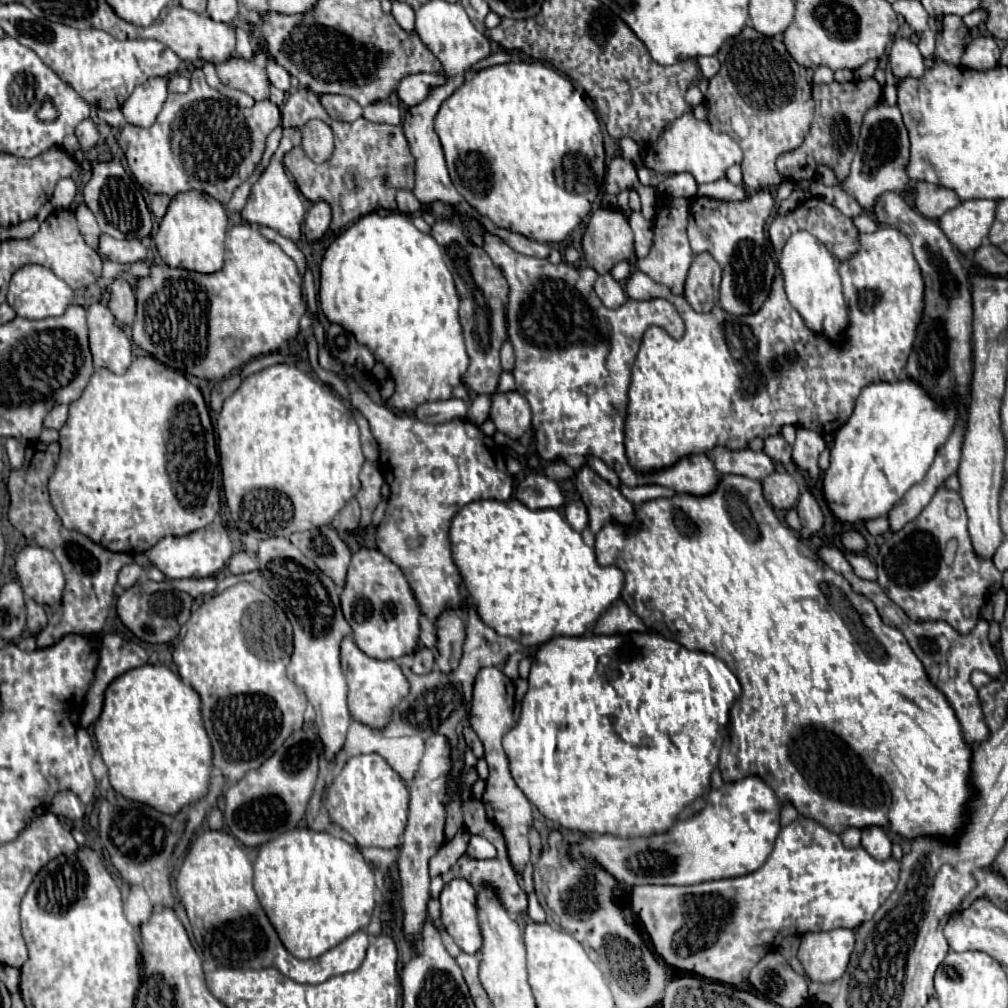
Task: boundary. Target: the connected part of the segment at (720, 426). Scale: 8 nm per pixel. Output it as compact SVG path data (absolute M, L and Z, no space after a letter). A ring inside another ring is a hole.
M879 227L875 233L859 233L859 251L839 263L839 273L843 281L843 297L847 309L851 305L851 311L847 311L849 323L837 343L825 335L813 333L805 325L803 317L787 301L783 275L773 279L769 297L757 313L731 315L725 313L721 305L715 305L709 313L697 313L683 295L673 295L669 287L655 283L645 273L631 273L625 283L629 297L669 299L679 309L687 327L679 341L657 325L651 325L643 335L633 365L625 429L625 449L631 465L635 465L639 473L645 473L673 465L687 453L709 453L717 443L727 449L745 449L751 439L777 435L785 425L817 433L833 433L847 423L865 385L871 381L897 381L903 377L923 309L923 277L911 253L909 239L895 227ZM689 351L693 351L693 357L687 355ZM771 381L777 381L777 389L771 387Z

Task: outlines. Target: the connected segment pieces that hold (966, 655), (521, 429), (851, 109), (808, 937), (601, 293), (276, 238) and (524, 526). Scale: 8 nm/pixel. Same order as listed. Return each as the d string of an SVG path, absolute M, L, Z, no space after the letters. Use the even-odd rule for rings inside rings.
M819 549L817 551L825 565L829 565L831 569L835 569L837 573L843 573L843 577L847 577L847 581L851 581L851 587L857 593L863 593L867 599L871 599L879 611L881 617L885 617L891 625L895 625L897 629L901 629L901 633L905 635L909 647L913 649L913 653L917 655L917 659L923 663L925 673L929 675L931 683L947 697L949 705L955 709L955 715L961 723L963 729L963 739L967 745L977 745L981 741L987 739L987 725L983 725L983 715L979 709L979 699L977 699L977 689L971 685L971 673L983 671L991 677L999 677L1001 673L1001 665L999 659L987 639L987 631L989 631L989 623L985 619L981 619L977 623L977 627L969 633L969 635L961 635L957 633L951 625L947 625L945 621L933 621L933 623L915 623L909 617L905 617L905 613L881 591L881 587L875 581L867 581L855 575L853 567L849 565L849 561L845 559L843 551L839 549Z
M495 391L491 393L489 419L495 423L497 431L511 439L519 439L531 427L531 409L527 399L517 391Z
M871 77L865 81L847 81L847 83L821 83L813 85L813 101L815 101L815 119L811 123L811 129L803 141L793 151L781 153L777 157L777 171L781 177L791 181L803 181L813 179L817 165L825 163L833 167L839 181L847 177L853 155L857 151L857 139L859 139L859 127L865 111L871 105L877 105L881 101L881 85Z
M833 929L827 933L805 933L797 957L805 975L815 983L833 983L843 977L855 949L853 929Z
M599 275L595 281L595 293L603 301L605 307L619 307L625 301L625 293L621 299L621 285L611 275Z
M268 227L260 228L260 231L269 240L276 242L296 263L299 273L303 277L307 270L307 262L303 252L290 239L287 239Z
M517 499L511 501L473 501L465 505L451 521L451 547L455 565L463 573L465 587L477 603L483 623L499 635L507 635L525 647L539 647L555 635L581 637L595 629L599 617L621 599L625 575L619 567L603 567L595 559L593 547L587 547L557 509L531 511Z

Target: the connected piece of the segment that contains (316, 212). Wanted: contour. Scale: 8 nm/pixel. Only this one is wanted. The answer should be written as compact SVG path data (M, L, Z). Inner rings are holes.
M327 201L313 203L307 211L307 217L305 217L303 233L307 235L307 239L317 241L329 229L331 217L333 217L333 211L331 211L331 205Z

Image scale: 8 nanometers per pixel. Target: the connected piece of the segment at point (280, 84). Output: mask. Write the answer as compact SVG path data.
M269 61L267 73L269 73L271 83L273 83L277 89L281 89L281 91L289 91L289 89L291 89L291 75L289 75L281 65L275 65L273 61Z

